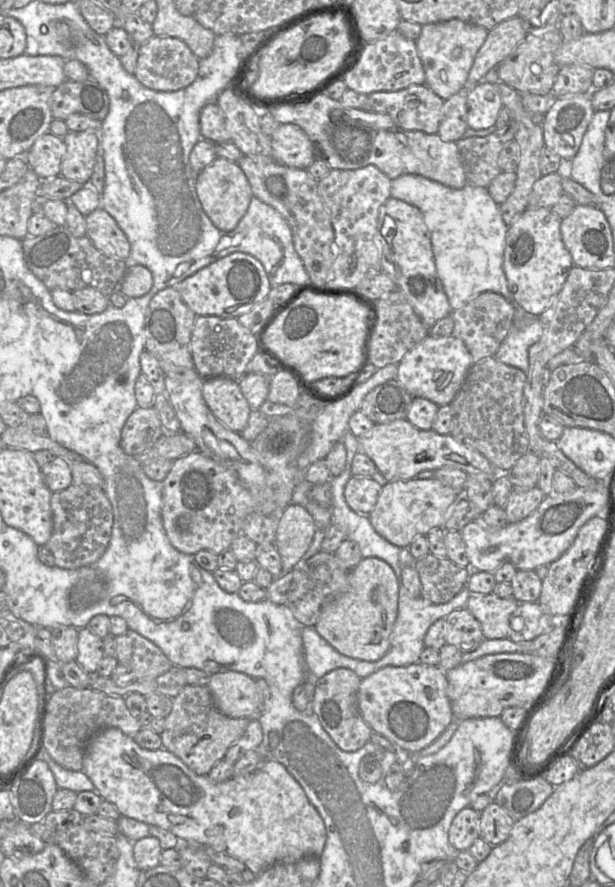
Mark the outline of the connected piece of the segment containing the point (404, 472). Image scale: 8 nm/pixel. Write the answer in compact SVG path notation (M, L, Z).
M406 418L405 419L398 419L395 421L392 421L390 423L386 424L375 424L373 429L366 433L364 436L360 437L360 447L362 448L362 452L359 453L365 453L369 458L373 460L375 463L378 472L389 482L389 481L397 481L397 480L411 480L416 477L416 475L422 471L425 470L431 470L431 471L436 471L437 469L440 469L442 467L453 467L460 469L464 472L466 472L468 475L474 475L474 474L485 474L488 476L495 476L495 475L500 475L504 472L508 471L500 471L494 467L494 465L480 452L478 452L476 449L468 447L464 443L458 441L455 439L453 436L450 435L441 435L436 433L435 431L431 430L420 430L416 428L414 425L412 425Z

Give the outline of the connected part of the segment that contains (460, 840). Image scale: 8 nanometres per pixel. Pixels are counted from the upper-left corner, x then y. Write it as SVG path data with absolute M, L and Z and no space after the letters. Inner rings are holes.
M467 807L453 819L449 832L449 843L458 851L468 851L473 842L480 837L480 813Z

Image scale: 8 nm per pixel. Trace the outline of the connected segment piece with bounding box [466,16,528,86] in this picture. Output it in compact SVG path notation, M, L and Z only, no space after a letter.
M518 16L504 20L488 30L487 37L475 56L466 85L475 86L483 81L489 70L497 67L527 34L523 21Z

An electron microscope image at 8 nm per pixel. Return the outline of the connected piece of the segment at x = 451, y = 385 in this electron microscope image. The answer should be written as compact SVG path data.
M428 335L401 359L396 379L413 398L426 398L441 407L456 397L473 364L471 354L461 339L453 335Z

